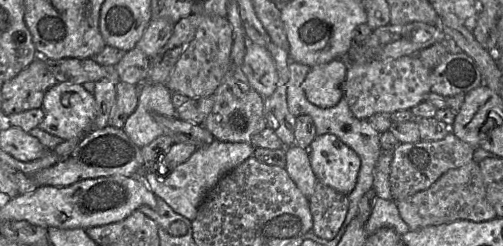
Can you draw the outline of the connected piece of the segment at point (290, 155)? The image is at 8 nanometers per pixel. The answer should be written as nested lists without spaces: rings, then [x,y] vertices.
[[[293,145],[286,147],[286,167],[289,177],[309,200],[318,181],[310,163],[308,149]]]

